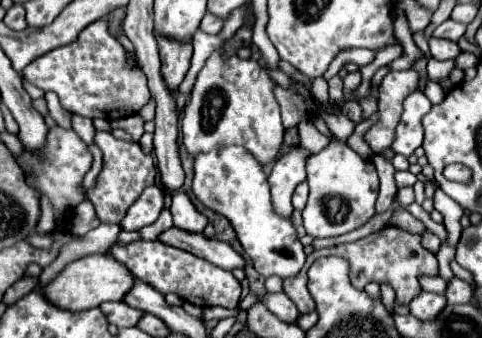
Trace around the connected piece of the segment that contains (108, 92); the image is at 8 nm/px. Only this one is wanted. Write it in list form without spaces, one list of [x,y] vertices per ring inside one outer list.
[[[97,19],[95,23],[87,25],[73,43],[57,47],[39,57],[35,63],[23,69],[23,75],[35,87],[43,91],[55,91],[67,111],[91,119],[119,119],[135,115],[151,101],[143,71],[139,67],[131,69],[127,65],[125,49],[113,35],[109,35],[105,19]]]

